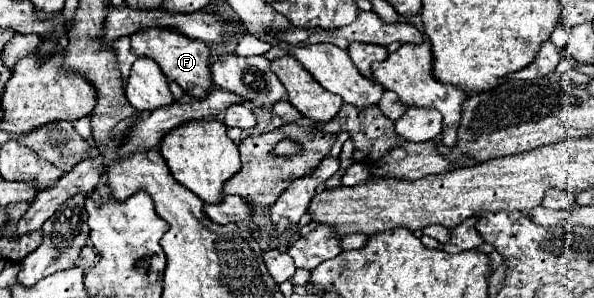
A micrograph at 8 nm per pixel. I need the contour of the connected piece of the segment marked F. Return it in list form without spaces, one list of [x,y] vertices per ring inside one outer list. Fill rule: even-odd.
[[[147,29],[131,37],[131,47],[137,57],[153,59],[163,71],[163,75],[169,81],[175,81],[187,95],[195,99],[203,99],[205,95],[209,95],[213,79],[211,79],[211,53],[205,43],[189,41],[189,37],[169,33],[169,29]]]

